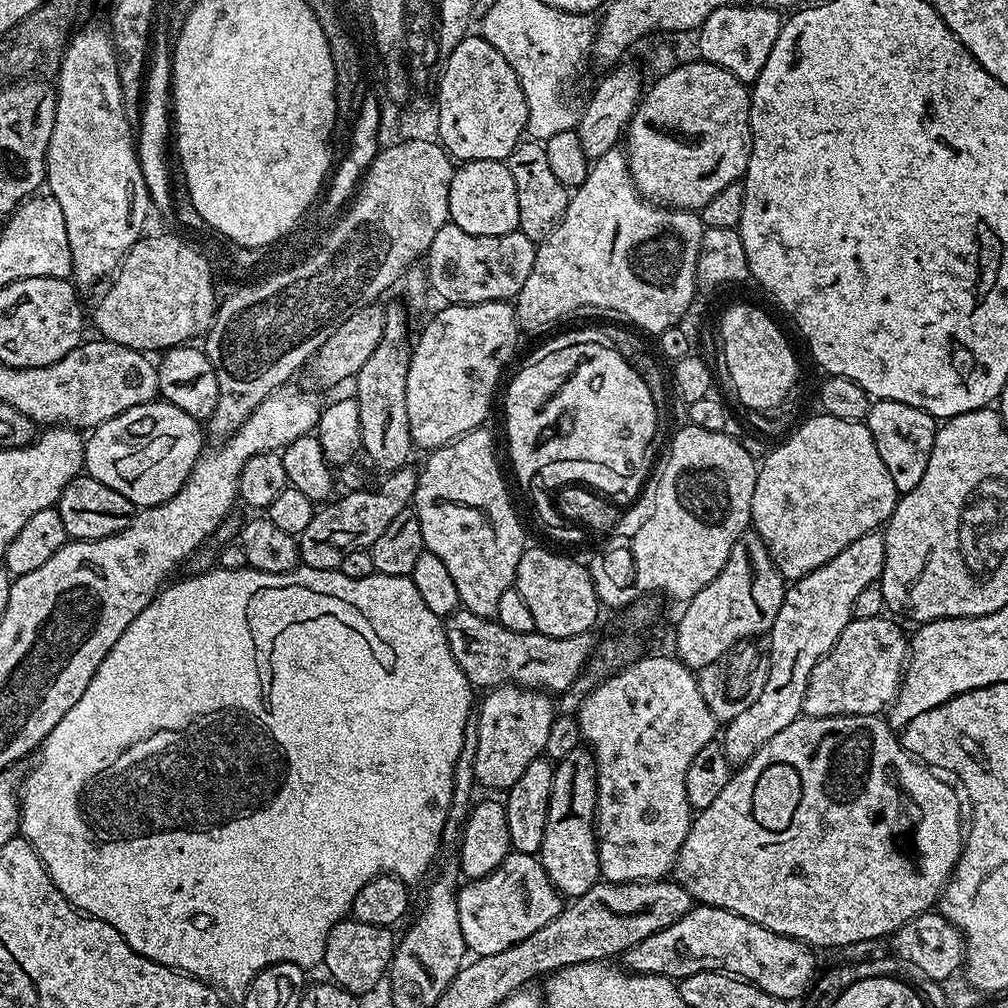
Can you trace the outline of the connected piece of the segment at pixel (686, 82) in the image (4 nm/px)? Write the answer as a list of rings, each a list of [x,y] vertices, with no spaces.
[[[701,60],[682,65],[679,63],[656,80],[649,92],[647,89],[643,93],[640,103],[636,105],[636,113],[628,123],[626,155],[632,181],[645,200],[669,208],[702,209],[710,198],[714,198],[714,194],[726,190],[726,186],[743,181],[752,153],[749,89],[728,70]]]

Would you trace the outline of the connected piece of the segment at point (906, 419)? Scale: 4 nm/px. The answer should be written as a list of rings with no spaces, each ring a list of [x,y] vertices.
[[[873,399],[868,406],[866,423],[897,493],[903,494],[914,490],[914,486],[922,482],[922,474],[926,474],[930,450],[934,450],[934,438],[938,427],[936,417],[931,416],[926,410],[906,406],[906,402]]]

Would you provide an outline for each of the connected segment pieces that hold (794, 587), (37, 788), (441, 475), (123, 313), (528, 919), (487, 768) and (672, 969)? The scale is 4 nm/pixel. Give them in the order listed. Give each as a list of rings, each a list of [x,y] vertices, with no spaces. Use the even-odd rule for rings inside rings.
[[[877,530],[858,538],[858,542],[846,546],[842,554],[834,554],[834,558],[826,562],[826,566],[818,566],[818,570],[806,574],[801,580],[791,581],[785,587],[782,606],[778,610],[778,618],[774,618],[774,626],[770,633],[772,649],[769,647],[766,652],[768,657],[766,686],[762,686],[762,694],[758,694],[758,699],[750,706],[746,706],[746,710],[742,710],[738,718],[727,721],[725,727],[728,729],[724,732],[722,743],[730,763],[734,766],[743,766],[750,758],[754,758],[754,754],[758,754],[758,750],[762,750],[767,740],[774,738],[774,734],[778,734],[778,730],[786,730],[790,722],[794,722],[801,716],[804,711],[806,686],[814,666],[818,666],[821,658],[836,645],[842,630],[846,630],[846,626],[854,619],[852,614],[854,598],[858,598],[859,592],[866,590],[866,586],[879,581],[883,565],[884,534],[883,531]]]
[[[213,566],[213,568],[212,568],[212,569],[210,569],[210,570],[209,570],[209,572],[200,572],[200,573],[198,573],[198,574],[197,574],[197,576],[192,576],[192,577],[190,577],[190,578],[189,578],[189,580],[180,580],[180,581],[178,581],[178,582],[177,582],[177,584],[172,584],[172,585],[171,585],[171,584],[172,584],[172,583],[169,583],[169,584],[168,584],[168,585],[167,585],[167,587],[165,587],[165,588],[164,588],[164,589],[163,589],[163,591],[161,591],[161,592],[160,592],[160,593],[159,593],[159,594],[158,594],[158,595],[157,595],[157,596],[156,596],[156,597],[155,597],[155,598],[154,598],[154,599],[153,599],[153,600],[152,600],[152,601],[151,601],[151,602],[150,602],[150,606],[146,606],[146,610],[142,610],[142,614],[138,614],[138,618],[134,618],[134,622],[130,622],[130,626],[126,626],[126,630],[125,630],[125,631],[124,631],[124,633],[123,633],[123,634],[122,634],[122,638],[118,638],[118,642],[114,642],[114,646],[113,646],[113,647],[112,647],[112,648],[111,648],[111,649],[110,649],[110,651],[109,651],[109,652],[108,652],[108,653],[107,653],[107,654],[106,654],[106,658],[102,658],[102,666],[98,666],[98,670],[97,670],[97,671],[96,671],[96,673],[95,673],[95,674],[94,674],[94,678],[90,678],[90,686],[86,686],[86,694],[82,694],[82,698],[78,698],[78,702],[74,702],[74,706],[70,706],[70,710],[66,710],[66,718],[62,718],[62,722],[58,722],[58,726],[54,726],[54,730],[50,730],[50,734],[49,734],[49,735],[48,735],[48,736],[47,736],[47,738],[46,738],[46,739],[45,739],[45,740],[44,740],[44,743],[43,743],[43,744],[41,744],[41,745],[40,745],[40,747],[39,747],[39,749],[38,749],[38,755],[37,755],[37,756],[36,756],[36,757],[35,757],[35,759],[36,759],[36,758],[37,758],[37,760],[36,760],[36,765],[34,765],[34,766],[33,766],[33,768],[32,768],[32,769],[30,769],[30,770],[29,770],[29,772],[26,772],[26,775],[25,775],[25,776],[24,776],[24,777],[23,777],[23,780],[22,780],[22,791],[21,791],[21,793],[20,793],[20,827],[19,827],[19,829],[18,829],[18,832],[19,832],[19,835],[20,835],[20,836],[21,836],[21,837],[23,837],[23,839],[25,839],[25,840],[27,840],[27,841],[28,841],[28,843],[29,843],[29,844],[31,844],[31,846],[32,846],[32,849],[34,849],[34,851],[36,851],[36,853],[37,853],[37,854],[38,854],[38,858],[39,858],[39,859],[40,859],[40,861],[41,861],[41,862],[42,862],[42,863],[44,863],[44,869],[46,869],[46,870],[47,870],[47,871],[48,871],[48,877],[49,877],[49,878],[50,878],[50,879],[52,879],[52,881],[53,881],[53,882],[54,882],[54,886],[58,886],[58,890],[59,890],[59,891],[60,891],[60,893],[62,893],[62,895],[64,895],[64,896],[65,896],[65,897],[66,897],[66,899],[68,899],[68,900],[69,900],[69,901],[70,901],[70,903],[71,903],[71,904],[72,904],[72,905],[73,905],[73,906],[74,906],[74,907],[76,907],[76,910],[77,910],[77,912],[83,912],[83,913],[84,913],[84,915],[86,915],[86,916],[93,916],[93,917],[94,917],[94,918],[98,918],[98,919],[99,919],[99,920],[101,920],[101,921],[102,921],[102,922],[106,922],[106,923],[107,923],[107,924],[109,924],[109,925],[110,925],[110,926],[114,926],[114,930],[118,930],[118,934],[122,934],[122,935],[123,935],[123,936],[124,936],[124,937],[125,937],[125,938],[126,938],[126,942],[127,942],[127,943],[128,943],[128,945],[129,945],[129,946],[130,946],[130,947],[132,947],[132,948],[133,948],[133,950],[134,950],[134,951],[135,951],[135,952],[137,952],[137,953],[138,953],[138,954],[142,954],[142,955],[143,955],[143,956],[145,956],[145,957],[146,957],[146,958],[150,958],[150,962],[158,962],[158,963],[159,963],[159,964],[161,964],[161,965],[162,965],[162,966],[166,966],[166,967],[167,967],[167,968],[174,968],[174,969],[176,969],[176,971],[177,971],[177,972],[183,972],[183,973],[185,973],[185,974],[187,974],[187,975],[190,975],[190,976],[194,976],[194,977],[196,977],[196,979],[197,979],[197,980],[203,980],[203,981],[204,981],[204,983],[206,983],[206,984],[211,984],[211,985],[213,985],[213,986],[218,986],[218,988],[219,988],[219,991],[220,991],[220,992],[221,992],[221,993],[224,993],[224,994],[227,994],[227,992],[236,992],[236,994],[240,994],[240,993],[243,993],[243,991],[244,991],[244,989],[245,989],[245,987],[246,987],[246,986],[247,986],[247,985],[248,985],[248,984],[249,984],[249,983],[250,983],[250,981],[252,981],[252,980],[253,980],[253,979],[254,979],[254,978],[255,978],[255,976],[257,976],[257,974],[258,974],[258,973],[260,973],[260,972],[261,972],[261,971],[262,971],[262,970],[266,970],[266,966],[274,966],[274,965],[275,965],[275,964],[277,964],[277,963],[278,963],[278,962],[294,962],[294,963],[295,963],[295,964],[296,964],[296,965],[297,965],[297,966],[299,966],[299,967],[300,967],[300,968],[303,968],[303,969],[305,969],[305,970],[311,970],[311,968],[312,968],[312,967],[314,967],[314,966],[315,966],[315,964],[316,964],[316,967],[317,967],[317,966],[320,966],[320,965],[323,965],[323,963],[324,963],[324,951],[325,951],[325,950],[326,950],[326,938],[327,938],[327,937],[328,937],[328,935],[329,935],[329,934],[330,934],[330,930],[331,930],[331,929],[332,929],[332,927],[333,927],[333,926],[335,926],[335,925],[336,925],[336,924],[337,924],[337,922],[338,922],[338,921],[339,921],[339,920],[342,920],[342,919],[345,919],[345,917],[347,917],[347,916],[348,916],[348,915],[349,915],[349,913],[351,913],[351,910],[352,910],[352,903],[353,903],[353,902],[354,902],[354,898],[355,898],[355,895],[356,895],[356,894],[358,894],[358,892],[359,892],[359,891],[360,891],[360,890],[362,890],[362,888],[363,888],[363,887],[364,887],[364,886],[366,886],[366,884],[367,884],[367,883],[369,883],[369,882],[371,882],[371,880],[372,880],[372,879],[374,879],[374,878],[375,878],[375,877],[376,877],[376,876],[379,876],[379,875],[381,875],[381,876],[396,876],[396,877],[397,877],[397,878],[398,878],[398,879],[400,879],[400,880],[401,880],[401,882],[402,882],[402,883],[404,883],[404,884],[406,884],[406,885],[407,885],[407,886],[412,886],[412,885],[414,885],[414,884],[413,884],[413,883],[414,883],[414,882],[415,882],[415,880],[420,880],[420,879],[422,879],[422,878],[423,878],[423,876],[424,876],[424,875],[426,875],[426,874],[427,874],[427,872],[428,872],[428,867],[430,867],[430,866],[431,866],[431,864],[432,864],[432,859],[434,859],[434,858],[435,858],[435,856],[436,856],[436,851],[438,851],[438,850],[439,850],[439,848],[442,848],[442,837],[443,837],[443,834],[444,834],[444,824],[445,824],[445,822],[447,822],[447,820],[448,820],[448,811],[449,811],[449,810],[450,810],[450,802],[451,802],[451,801],[452,801],[452,790],[453,790],[453,787],[454,787],[454,785],[455,785],[455,784],[456,784],[456,783],[457,783],[457,780],[456,780],[456,763],[458,763],[458,762],[459,762],[459,760],[460,760],[460,747],[462,747],[462,746],[463,746],[463,744],[464,744],[464,731],[466,731],[466,730],[467,730],[467,728],[468,728],[468,731],[469,731],[469,728],[470,728],[470,712],[469,712],[469,716],[468,716],[468,695],[470,695],[470,694],[472,694],[472,695],[473,695],[473,692],[474,692],[474,689],[473,689],[473,687],[472,687],[472,685],[471,685],[471,684],[469,684],[469,683],[468,683],[468,679],[467,679],[467,678],[466,678],[466,674],[462,674],[462,670],[461,670],[461,669],[460,669],[460,667],[459,667],[459,666],[458,666],[458,662],[454,662],[454,654],[453,654],[453,653],[452,653],[452,651],[451,651],[451,650],[450,650],[450,642],[449,642],[449,641],[448,641],[448,635],[447,635],[447,634],[446,634],[446,630],[445,630],[445,629],[444,629],[444,620],[443,620],[443,619],[442,619],[442,617],[440,617],[440,616],[439,616],[439,615],[438,615],[438,614],[434,614],[434,610],[429,610],[429,609],[428,609],[428,607],[426,607],[426,601],[424,601],[424,600],[423,600],[423,599],[422,599],[422,597],[420,597],[420,595],[418,595],[418,586],[414,586],[414,582],[413,582],[413,581],[412,581],[412,578],[411,578],[411,576],[391,576],[391,575],[390,575],[390,574],[382,574],[382,573],[381,573],[381,572],[378,572],[378,571],[375,571],[375,572],[373,572],[373,573],[372,573],[372,575],[371,575],[371,576],[367,576],[367,577],[366,577],[366,578],[346,578],[346,574],[342,574],[342,573],[341,573],[341,572],[339,572],[339,571],[338,571],[338,570],[333,570],[333,569],[331,569],[331,568],[327,568],[327,569],[326,569],[326,570],[318,570],[318,569],[317,569],[317,568],[306,568],[306,567],[303,567],[303,566],[298,566],[298,567],[297,567],[297,568],[296,568],[296,569],[295,569],[295,570],[293,570],[293,572],[283,572],[283,573],[282,573],[282,574],[266,574],[266,573],[265,573],[265,572],[260,572],[260,571],[258,571],[258,569],[257,569],[257,568],[249,568],[249,567],[247,567],[247,568],[244,568],[244,569],[238,569],[238,570],[228,570],[228,569],[224,569],[224,568],[221,568],[221,567],[219,567],[219,566]]]
[[[484,426],[478,427],[452,443],[433,448],[427,453],[428,461],[418,468],[414,510],[418,514],[418,526],[422,526],[425,549],[438,554],[446,570],[450,570],[450,578],[454,578],[462,607],[479,616],[492,618],[498,610],[502,594],[506,594],[506,590],[516,583],[518,562],[524,553],[526,541],[520,516],[512,505],[512,496],[500,473],[496,444],[486,429]]]
[[[145,235],[124,255],[120,267],[111,277],[108,289],[100,296],[96,309],[90,312],[90,324],[97,328],[105,340],[113,340],[136,352],[145,354],[163,353],[169,348],[187,345],[196,335],[207,333],[212,327],[212,317],[216,315],[218,295],[214,268],[200,253],[195,243],[187,244],[176,236]]]
[[[513,851],[490,874],[468,880],[457,891],[456,901],[462,938],[469,953],[476,956],[510,950],[510,946],[522,942],[522,938],[530,938],[534,930],[542,930],[542,926],[555,918],[562,907],[562,897],[550,882],[539,859]]]
[[[515,683],[502,684],[485,696],[488,697],[481,702],[480,713],[474,716],[476,757],[472,760],[472,772],[478,783],[488,788],[507,790],[518,782],[518,778],[522,778],[530,762],[541,759],[558,708],[549,693],[525,690]]]
[[[693,906],[685,916],[678,918],[678,922],[674,922],[674,926],[666,926],[666,930],[650,934],[650,938],[638,942],[631,950],[623,953],[622,964],[629,972],[665,976],[677,982],[699,972],[726,972],[730,976],[750,981],[754,986],[766,990],[766,994],[774,994],[774,998],[795,1002],[808,995],[817,979],[815,955],[817,953],[804,941],[774,934],[774,930],[766,930],[766,926],[758,926],[758,922],[750,922],[730,910]]]

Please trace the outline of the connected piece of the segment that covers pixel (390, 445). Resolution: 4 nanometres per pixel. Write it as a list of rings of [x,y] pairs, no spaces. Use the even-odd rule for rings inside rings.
[[[388,304],[385,307],[385,325],[381,341],[378,342],[373,356],[367,359],[366,364],[354,377],[358,422],[362,422],[360,447],[363,455],[368,455],[372,459],[371,467],[376,470],[381,468],[381,473],[384,474],[397,472],[398,469],[405,467],[409,463],[408,455],[414,452],[410,422],[406,414],[406,374],[410,359],[409,309],[401,304]]]

